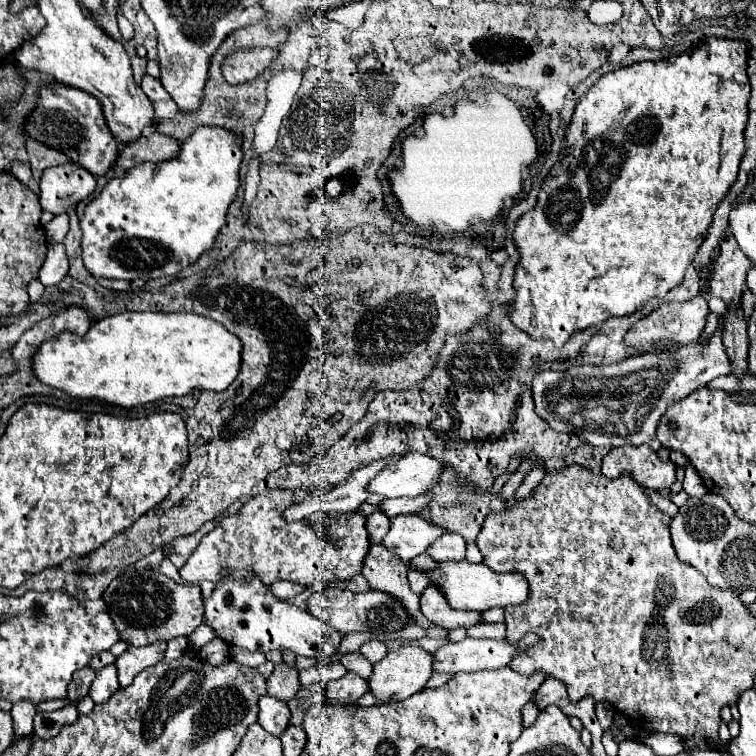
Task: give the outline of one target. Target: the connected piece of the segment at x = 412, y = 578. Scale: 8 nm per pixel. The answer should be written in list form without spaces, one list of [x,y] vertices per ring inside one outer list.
[[[409,569],[409,585],[411,585],[413,593],[419,595],[419,593],[429,585],[427,573],[423,573],[421,569]]]

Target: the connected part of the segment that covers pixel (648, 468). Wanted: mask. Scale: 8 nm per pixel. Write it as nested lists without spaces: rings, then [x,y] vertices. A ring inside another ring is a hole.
[[[625,445],[611,449],[601,463],[601,473],[609,479],[621,475],[621,471],[631,471],[633,477],[647,489],[647,493],[657,493],[669,489],[675,483],[675,463],[665,463],[647,445]]]

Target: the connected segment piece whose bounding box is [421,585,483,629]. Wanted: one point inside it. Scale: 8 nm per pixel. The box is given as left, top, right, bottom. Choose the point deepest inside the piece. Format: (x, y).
(434, 606)

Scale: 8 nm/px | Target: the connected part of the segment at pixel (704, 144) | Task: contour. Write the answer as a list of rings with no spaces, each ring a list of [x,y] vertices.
[[[711,37],[711,39],[705,39],[703,45],[699,45],[693,53],[671,55],[669,59],[657,61],[657,63],[653,63],[653,61],[643,61],[643,63],[635,63],[635,65],[629,65],[629,67],[611,71],[611,73],[603,75],[603,77],[587,91],[585,97],[579,99],[579,103],[577,103],[577,107],[575,107],[575,113],[573,113],[573,117],[571,117],[571,123],[569,123],[569,127],[567,127],[567,131],[565,131],[565,133],[567,133],[567,137],[565,137],[565,147],[563,147],[563,151],[559,153],[557,163],[551,167],[549,175],[545,177],[545,181],[543,181],[543,185],[541,185],[543,193],[539,193],[537,205],[535,205],[529,213],[525,213],[523,217],[519,217],[517,223],[515,223],[513,243],[515,243],[515,247],[517,247],[517,251],[519,251],[519,263],[517,263],[517,267],[515,267],[515,279],[513,279],[515,299],[509,301],[507,305],[503,305],[503,309],[509,313],[509,319],[513,321],[515,327],[519,327],[521,331],[525,331],[525,333],[527,333],[529,337],[533,337],[533,339],[553,339],[553,341],[557,341],[559,347],[563,347],[563,345],[569,341],[569,337],[575,335],[577,331],[583,331],[583,329],[593,327],[593,325],[599,325],[599,323],[607,321],[609,317],[625,317],[625,315],[631,315],[631,313],[639,311],[647,301],[651,301],[651,299],[663,299],[673,287],[677,287],[677,285],[683,281],[689,263],[693,261],[693,257],[695,257],[699,245],[703,243],[703,239],[705,239],[705,235],[707,235],[707,229],[709,229],[709,225],[711,225],[711,219],[713,219],[713,213],[715,213],[719,201],[725,197],[725,193],[729,191],[729,187],[735,183],[737,167],[739,167],[741,155],[743,155],[743,151],[745,151],[745,145],[743,145],[743,129],[745,129],[745,123],[747,123],[747,103],[749,103],[749,91],[751,91],[749,81],[747,81],[747,73],[745,73],[745,65],[747,65],[747,43]]]

